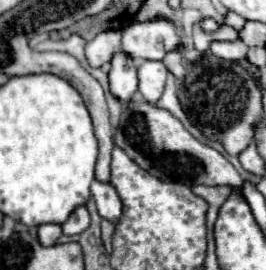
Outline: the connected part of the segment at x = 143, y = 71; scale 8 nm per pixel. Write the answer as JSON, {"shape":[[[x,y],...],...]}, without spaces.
{"shape":[[[142,61],[138,67],[138,81],[140,81],[140,93],[148,103],[156,103],[162,95],[164,83],[168,77],[168,69],[162,61]]]}

